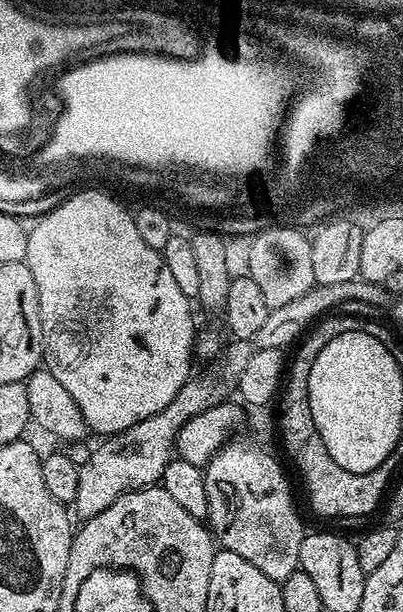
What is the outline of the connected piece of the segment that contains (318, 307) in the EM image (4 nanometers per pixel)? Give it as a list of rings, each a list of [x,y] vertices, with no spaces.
[[[357,278],[335,285],[315,286],[300,294],[300,298],[288,302],[288,306],[271,308],[268,318],[264,318],[264,326],[256,330],[251,340],[234,340],[225,345],[220,356],[223,364],[210,369],[203,376],[191,375],[190,379],[184,382],[184,386],[180,386],[176,398],[172,398],[172,402],[164,406],[164,410],[136,422],[136,426],[128,430],[105,437],[101,441],[103,444],[91,451],[88,460],[78,465],[73,511],[78,511],[82,520],[91,520],[93,516],[100,514],[100,510],[108,510],[108,506],[112,506],[116,498],[157,485],[164,474],[164,466],[168,466],[168,462],[175,459],[174,443],[180,434],[180,426],[184,426],[188,418],[196,418],[196,414],[204,414],[204,410],[223,403],[229,397],[226,395],[237,389],[238,379],[244,366],[248,364],[248,358],[252,358],[252,354],[258,349],[289,349],[290,343],[293,345],[315,322],[341,309],[338,308],[341,304],[346,304],[349,300],[359,300],[362,304],[378,304],[382,296],[384,297],[383,285],[369,284],[367,280]]]

